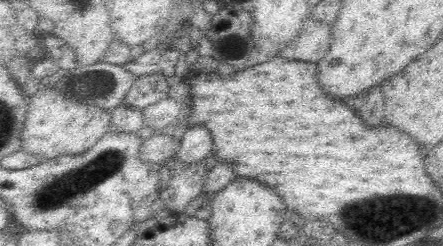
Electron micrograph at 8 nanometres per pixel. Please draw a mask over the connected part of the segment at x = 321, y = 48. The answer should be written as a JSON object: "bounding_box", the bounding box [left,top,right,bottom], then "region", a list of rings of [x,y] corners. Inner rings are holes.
{"bounding_box":[290,17,331,63],"region":[[[308,17],[297,35],[290,51],[295,51],[299,61],[317,63],[331,47],[331,25]],[[297,47],[297,49],[295,49]]]}

